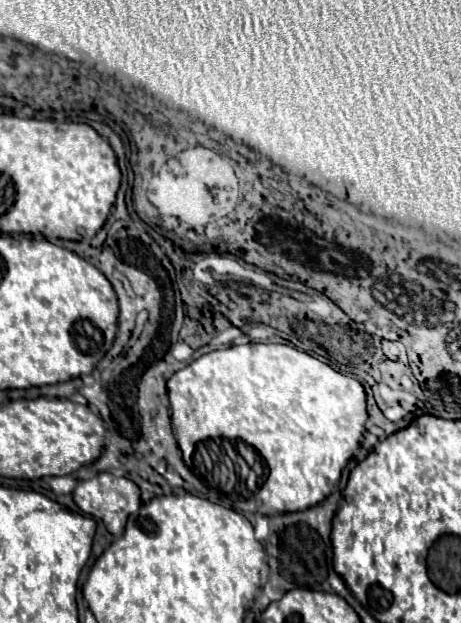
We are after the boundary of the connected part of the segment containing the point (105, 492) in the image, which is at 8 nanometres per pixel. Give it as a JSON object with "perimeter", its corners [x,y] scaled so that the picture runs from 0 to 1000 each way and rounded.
{"perimeter":[[[221,758],[195,770],[169,774],[169,783],[161,787],[161,806],[169,809],[169,815],[204,831],[217,831],[226,838],[226,844],[234,848],[234,854],[252,864],[265,860],[273,835],[282,825],[291,825],[304,815],[304,787],[299,780],[278,770],[278,767],[252,767],[234,758]]]}

